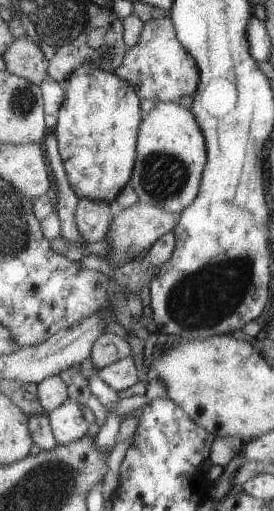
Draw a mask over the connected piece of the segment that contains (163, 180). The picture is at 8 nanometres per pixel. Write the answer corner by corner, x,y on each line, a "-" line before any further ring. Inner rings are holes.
155,102
139,131
137,165
129,185
142,202
181,214
194,203
201,190
209,161
205,133
192,109
184,109
177,102

